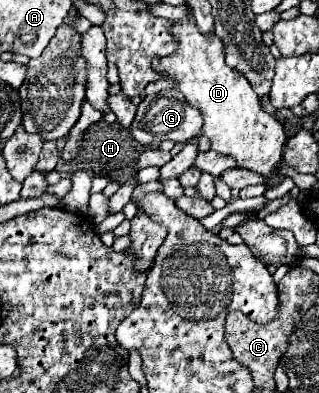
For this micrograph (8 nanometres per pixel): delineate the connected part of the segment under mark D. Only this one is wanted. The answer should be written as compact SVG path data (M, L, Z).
M192 19L176 21L172 33L180 41L178 51L160 61L154 59L152 67L174 77L178 81L176 89L202 113L204 125L200 133L210 139L212 151L232 157L236 169L254 171L264 177L264 185L272 185L278 179L278 165L282 163L282 151L288 139L284 125L260 107L258 95L248 85L248 79L224 63L222 41L216 35L202 35Z

